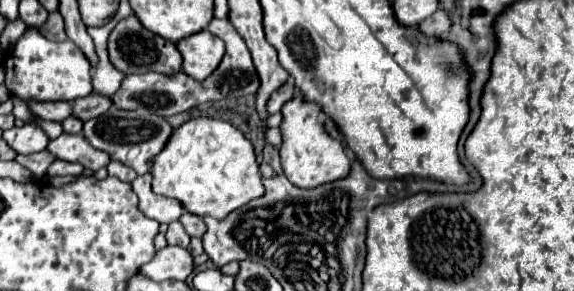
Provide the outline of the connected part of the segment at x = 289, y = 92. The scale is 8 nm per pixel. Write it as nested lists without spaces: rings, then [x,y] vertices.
[[[289,81],[289,83],[281,85],[281,87],[273,93],[273,97],[269,99],[269,111],[271,111],[271,113],[279,113],[281,107],[283,107],[287,101],[291,101],[293,97],[295,97],[295,85]]]

